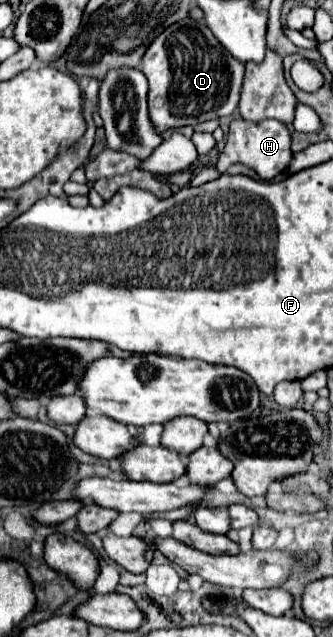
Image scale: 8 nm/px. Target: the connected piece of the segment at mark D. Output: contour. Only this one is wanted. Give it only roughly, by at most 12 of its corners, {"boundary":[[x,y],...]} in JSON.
{"boundary":[[202,23],[146,49],[158,135],[238,109],[244,63]]}

